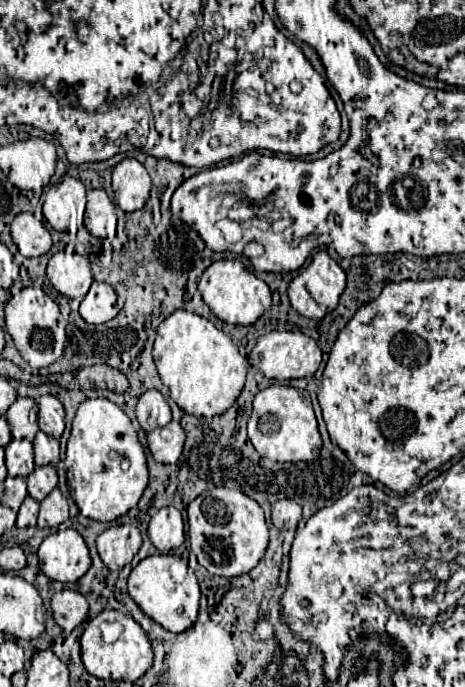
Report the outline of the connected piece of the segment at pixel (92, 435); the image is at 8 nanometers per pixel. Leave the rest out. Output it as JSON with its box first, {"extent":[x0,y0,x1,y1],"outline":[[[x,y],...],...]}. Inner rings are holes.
{"extent":[65,399,147,521],"outline":[[[87,399],[79,405],[65,453],[67,485],[83,517],[93,521],[115,521],[133,509],[147,487],[145,451],[137,439],[131,419],[109,399]]]}

